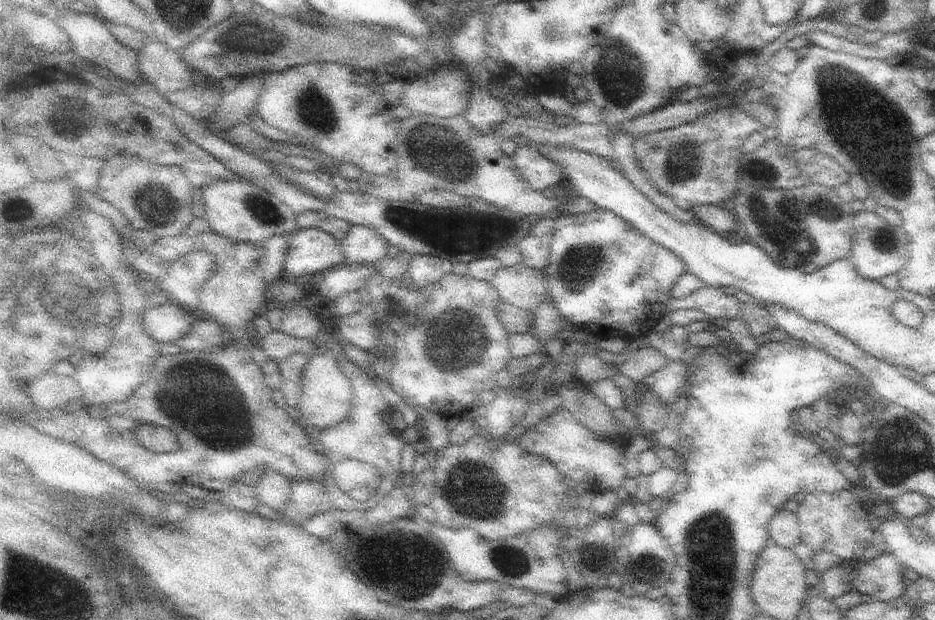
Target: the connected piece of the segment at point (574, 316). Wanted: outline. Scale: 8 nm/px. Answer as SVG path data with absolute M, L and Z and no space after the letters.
M597 208L589 213L570 214L555 219L555 230L551 244L549 263L544 271L546 272L548 290L550 290L550 299L564 316L566 324L574 324L578 328L594 334L600 339L619 336L630 342L647 335L654 328L654 323L662 320L662 316L665 314L666 304L673 298L672 292L674 286L676 286L682 275L689 273L686 262L679 256L676 256L670 249L662 246L662 244L658 244L658 242L654 242L654 240L650 240L650 237L642 234L638 228L634 228L632 224L624 220L621 216L601 208Z

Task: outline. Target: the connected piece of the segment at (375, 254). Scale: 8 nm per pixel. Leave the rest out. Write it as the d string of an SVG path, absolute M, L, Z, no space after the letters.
M351 225L341 245L347 262L356 264L376 264L390 250L390 245L374 228L364 225Z

